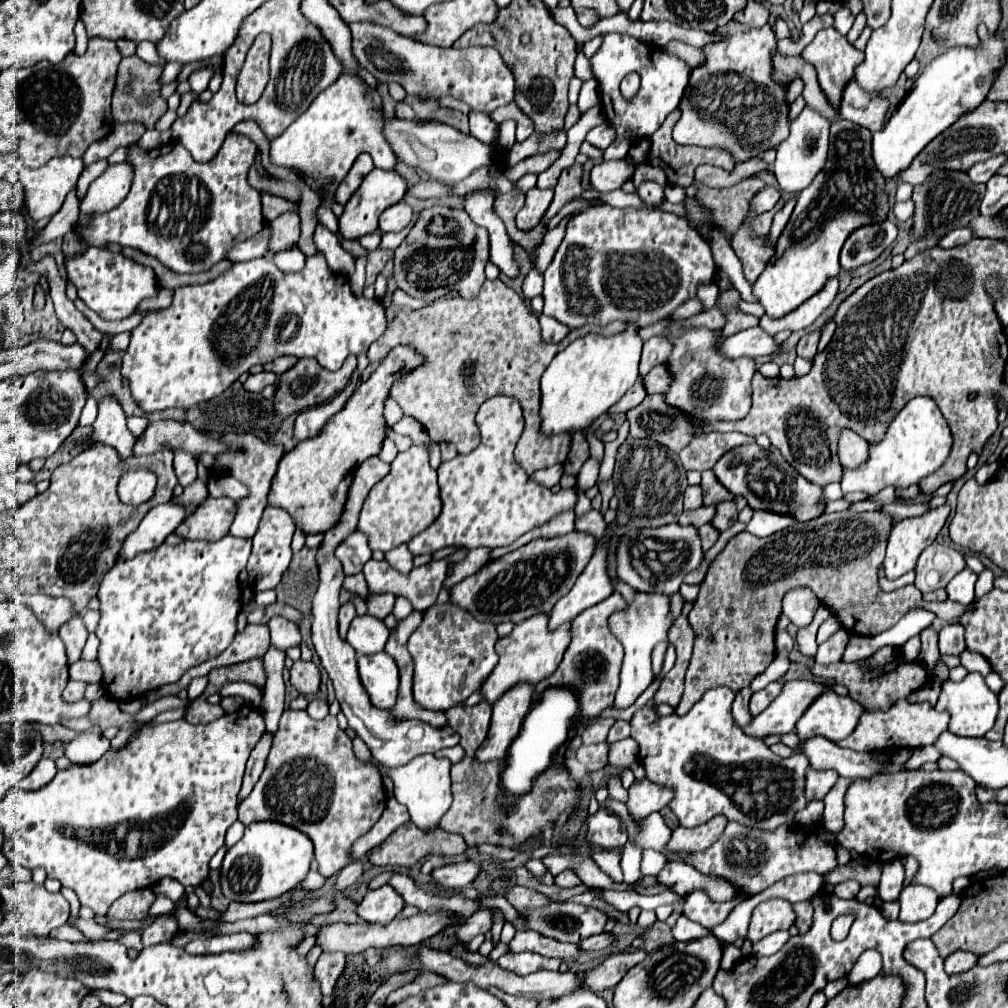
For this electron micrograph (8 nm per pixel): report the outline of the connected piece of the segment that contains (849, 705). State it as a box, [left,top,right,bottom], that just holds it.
[793,690,865,742]

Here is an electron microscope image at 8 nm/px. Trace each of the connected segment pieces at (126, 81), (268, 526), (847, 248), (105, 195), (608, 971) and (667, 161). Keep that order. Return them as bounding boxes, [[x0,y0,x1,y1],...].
[[113,56,167,130],[247,506,295,592],[841,220,897,272],[77,162,133,234],[585,950,645,992],[649,110,735,188]]

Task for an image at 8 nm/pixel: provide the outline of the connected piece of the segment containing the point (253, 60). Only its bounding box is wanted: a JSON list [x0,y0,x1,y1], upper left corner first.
[237,38,269,104]

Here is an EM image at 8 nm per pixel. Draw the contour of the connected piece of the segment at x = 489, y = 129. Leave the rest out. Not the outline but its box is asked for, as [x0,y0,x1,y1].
[469,112,497,144]

